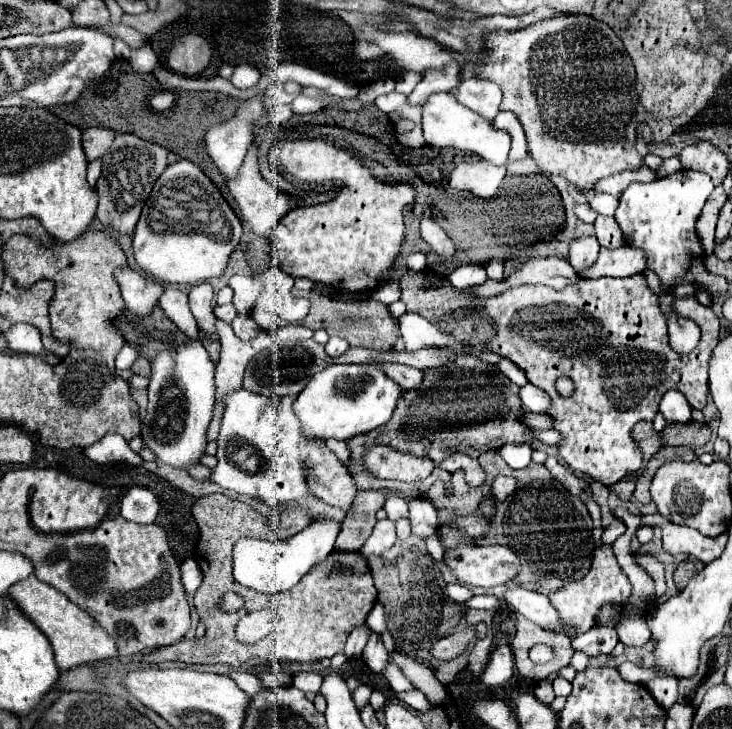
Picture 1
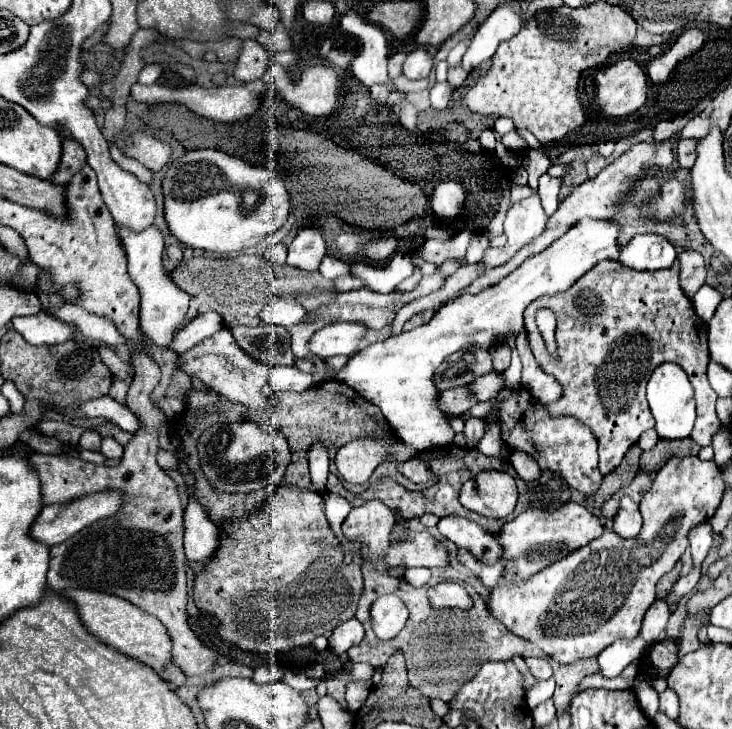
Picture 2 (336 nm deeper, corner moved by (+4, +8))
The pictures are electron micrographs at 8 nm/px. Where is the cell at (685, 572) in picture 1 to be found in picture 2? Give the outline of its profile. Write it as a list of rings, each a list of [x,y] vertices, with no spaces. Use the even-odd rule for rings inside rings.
[[[677,562],[675,568],[673,568],[671,572],[667,572],[667,574],[657,582],[657,598],[665,598],[665,596],[669,594],[671,586],[677,582],[679,574],[681,574],[681,562]]]

